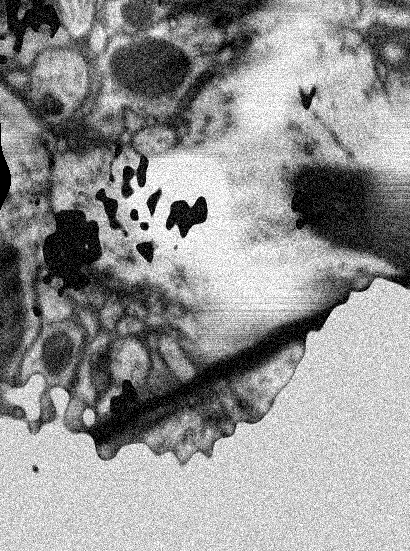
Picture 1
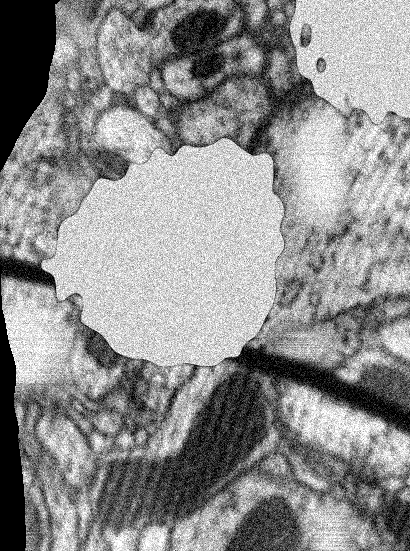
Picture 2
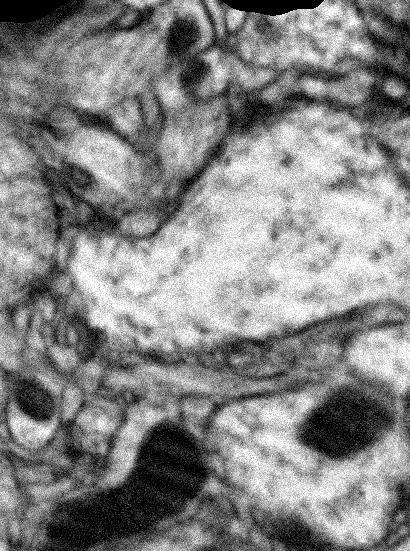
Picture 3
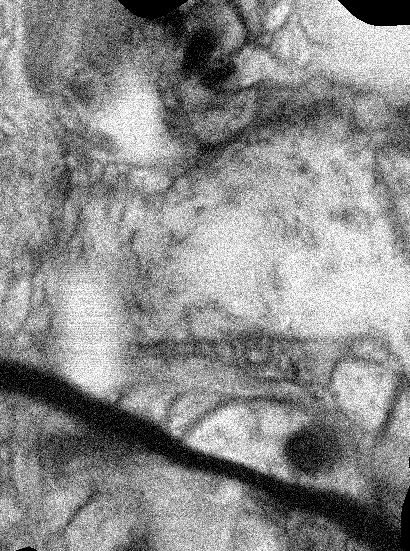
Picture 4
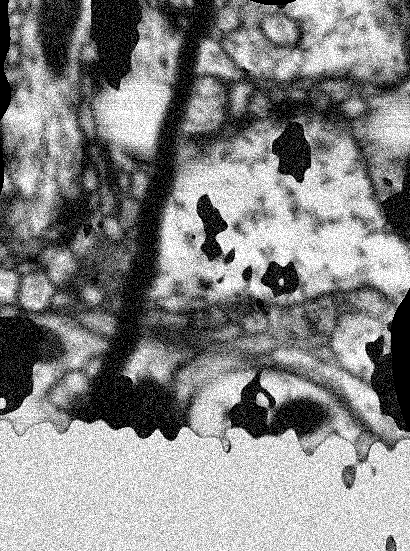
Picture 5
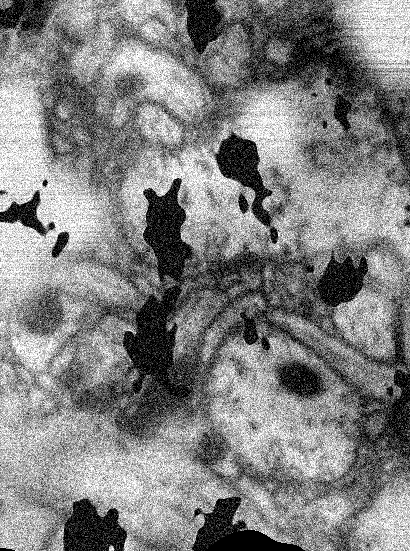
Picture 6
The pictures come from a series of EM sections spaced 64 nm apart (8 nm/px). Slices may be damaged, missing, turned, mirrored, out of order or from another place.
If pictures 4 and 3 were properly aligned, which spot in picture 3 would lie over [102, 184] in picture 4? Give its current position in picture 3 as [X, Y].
[93, 228]

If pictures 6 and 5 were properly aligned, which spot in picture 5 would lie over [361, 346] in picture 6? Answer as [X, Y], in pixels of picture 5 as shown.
[359, 368]

